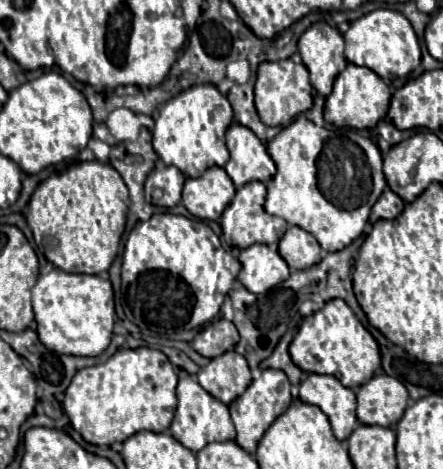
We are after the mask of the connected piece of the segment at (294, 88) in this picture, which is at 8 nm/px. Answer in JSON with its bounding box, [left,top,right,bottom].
[256,59,312,125]

